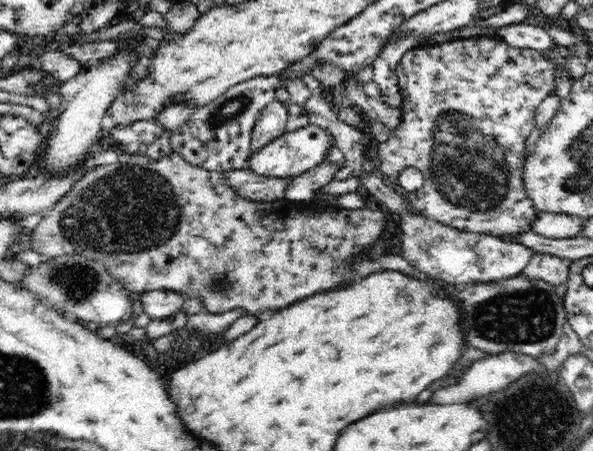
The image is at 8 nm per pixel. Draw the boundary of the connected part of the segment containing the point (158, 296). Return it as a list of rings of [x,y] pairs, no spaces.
[[[156,289],[143,292],[141,305],[143,312],[150,315],[151,319],[164,319],[164,317],[170,317],[170,315],[180,310],[185,298],[185,293],[179,291]]]

